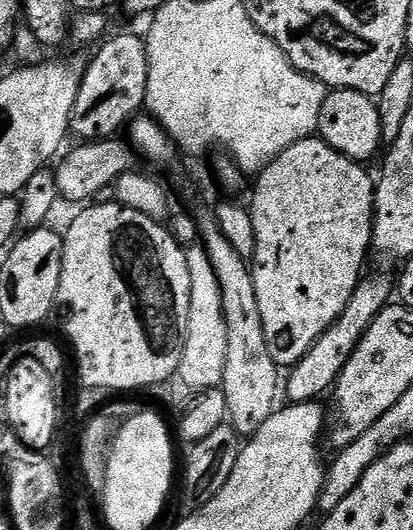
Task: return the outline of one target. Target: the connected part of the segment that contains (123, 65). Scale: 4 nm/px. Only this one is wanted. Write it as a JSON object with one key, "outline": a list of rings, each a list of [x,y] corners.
{"outline":[[[117,34],[106,37],[104,41],[96,47],[93,59],[89,62],[89,67],[84,67],[79,92],[75,96],[75,108],[69,121],[72,135],[79,136],[78,139],[84,141],[107,140],[114,137],[120,127],[128,127],[134,118],[142,113],[145,97],[147,96],[147,48],[144,37],[137,34]]]}

